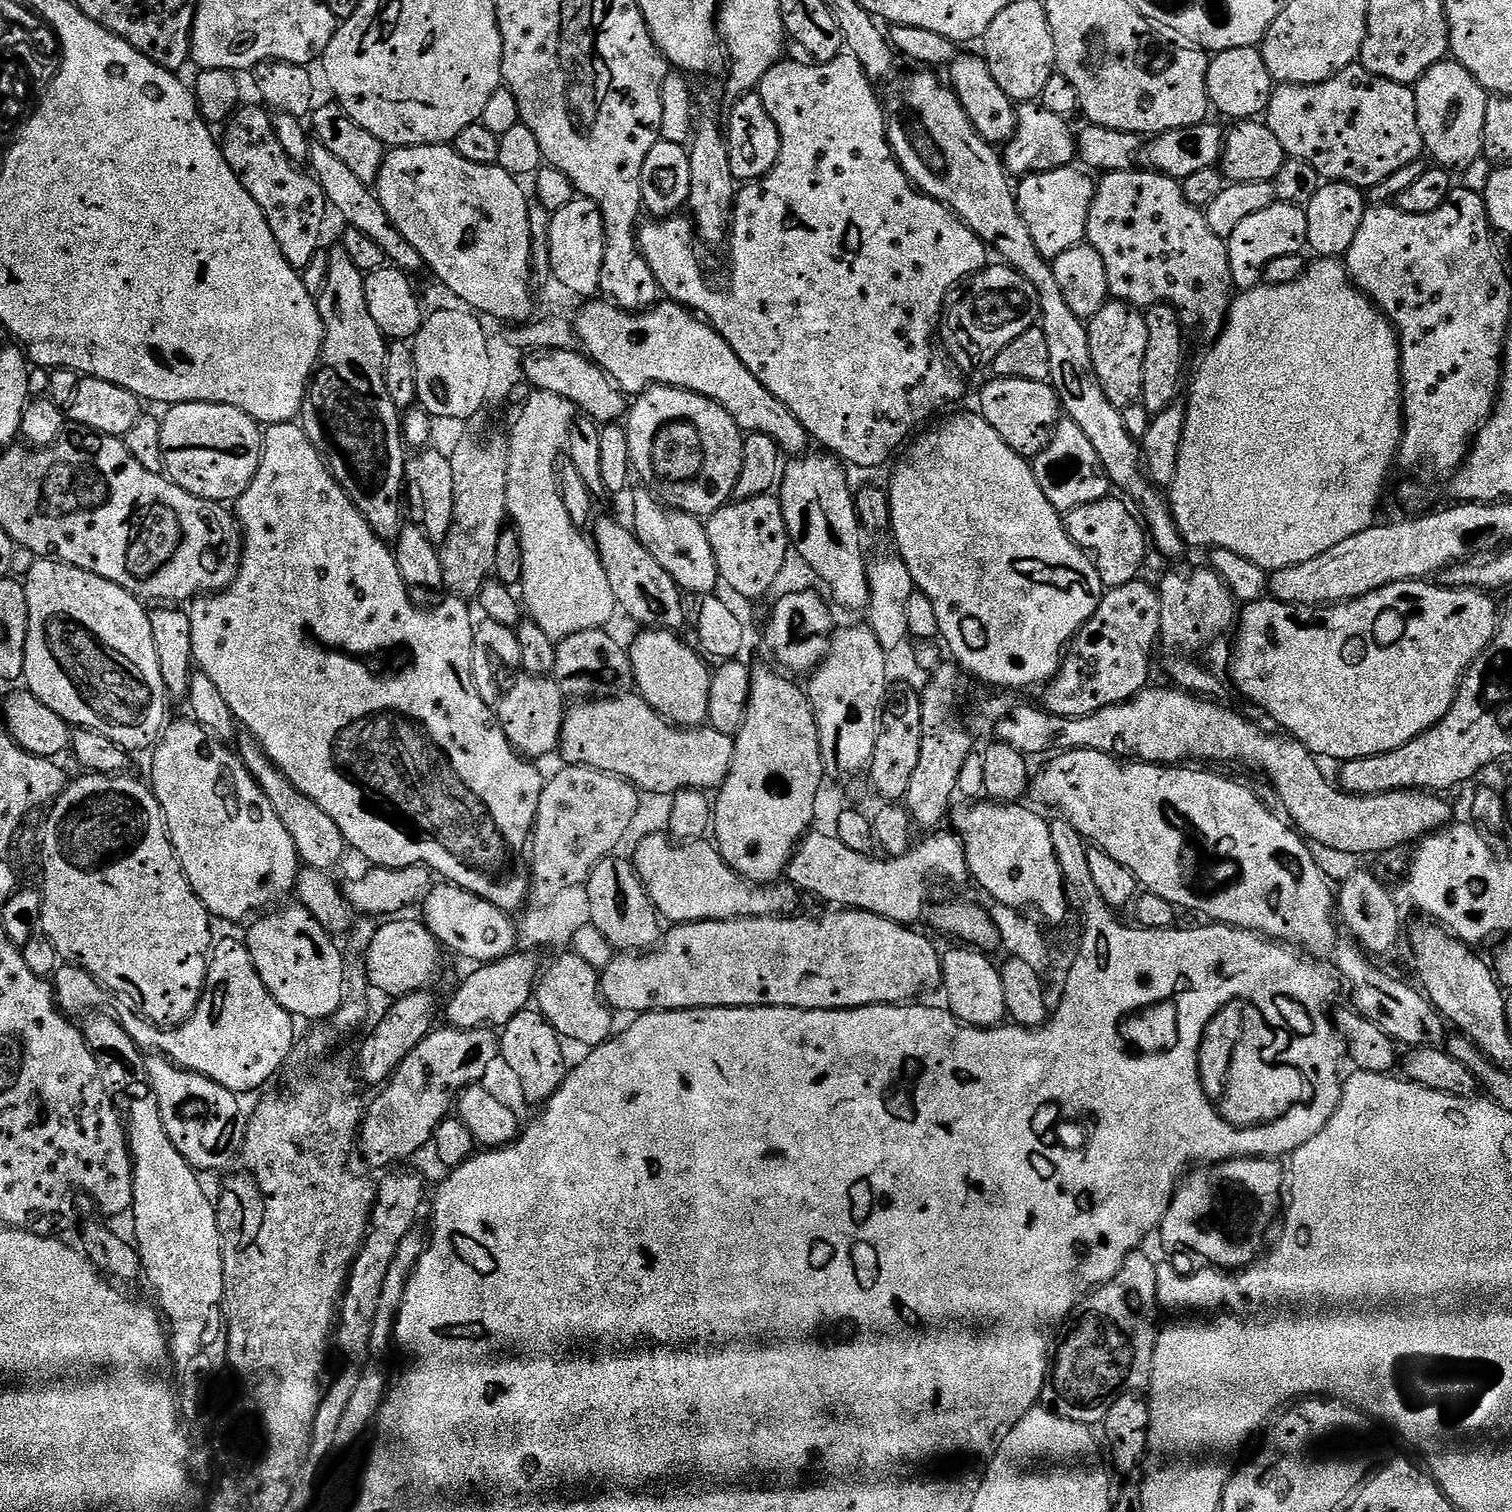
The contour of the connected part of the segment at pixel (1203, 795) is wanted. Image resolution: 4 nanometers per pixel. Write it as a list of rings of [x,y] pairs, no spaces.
[[[1073,748],[1061,751],[1056,755],[1053,755],[1051,757],[1053,760],[1041,770],[1040,777],[1037,780],[1035,777],[1035,791],[1036,788],[1040,791],[1040,796],[1046,803],[1060,808],[1059,815],[1063,819],[1068,820],[1070,826],[1074,826],[1074,830],[1078,830],[1078,834],[1082,834],[1089,845],[1101,848],[1106,854],[1110,854],[1110,858],[1114,858],[1114,862],[1118,862],[1123,868],[1130,870],[1130,874],[1134,874],[1136,883],[1141,889],[1158,894],[1158,898],[1166,898],[1166,902],[1170,902],[1177,909],[1183,910],[1185,908],[1188,912],[1197,912],[1198,915],[1204,916],[1200,918],[1203,918],[1205,921],[1229,924],[1231,928],[1241,928],[1247,932],[1255,932],[1281,944],[1295,946],[1300,950],[1305,948],[1308,951],[1305,953],[1317,961],[1325,962],[1324,960],[1328,960],[1332,956],[1333,962],[1336,963],[1337,969],[1335,968],[1335,971],[1338,973],[1338,976],[1338,971],[1340,971],[1341,977],[1339,976],[1339,979],[1341,981],[1344,979],[1352,987],[1351,1007],[1359,1012],[1360,1015],[1365,1016],[1370,1022],[1374,1022],[1374,1026],[1378,1026],[1378,1030],[1382,1030],[1391,1040],[1396,1041],[1397,1045],[1404,1046],[1404,1044],[1408,1044],[1407,1047],[1409,1049],[1414,1049],[1421,1046],[1440,1046],[1445,1043],[1446,1033],[1444,1034],[1444,1028],[1446,1029],[1446,1021],[1436,1011],[1435,1006],[1430,1003],[1428,997],[1424,995],[1419,987],[1413,986],[1411,988],[1406,981],[1395,980],[1394,977],[1387,976],[1382,969],[1375,968],[1367,960],[1369,957],[1355,943],[1352,943],[1352,945],[1347,944],[1344,940],[1340,940],[1341,929],[1338,927],[1338,920],[1334,915],[1334,888],[1328,885],[1328,880],[1324,877],[1324,872],[1320,869],[1319,862],[1312,857],[1311,850],[1313,851],[1313,849],[1309,847],[1305,837],[1301,836],[1295,827],[1289,826],[1283,819],[1280,821],[1246,785],[1239,784],[1236,780],[1227,780],[1224,776],[1215,776],[1212,772],[1199,772],[1196,768],[1188,768],[1196,766],[1161,766],[1143,762],[1121,762],[1117,757],[1107,756],[1098,750]]]

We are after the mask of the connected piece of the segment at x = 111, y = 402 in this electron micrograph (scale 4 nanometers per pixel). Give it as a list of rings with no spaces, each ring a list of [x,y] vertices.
[[[62,368],[51,373],[52,392],[50,399],[66,413],[67,419],[72,420],[84,430],[100,433],[101,436],[118,436],[123,438],[138,422],[142,414],[142,401],[130,390],[122,386],[114,386],[114,382],[106,382],[102,378],[86,376],[81,378],[68,368]]]

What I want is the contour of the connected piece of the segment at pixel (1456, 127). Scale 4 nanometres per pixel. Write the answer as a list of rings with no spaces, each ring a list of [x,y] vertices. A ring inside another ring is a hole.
[[[1445,58],[1426,70],[1424,77],[1416,81],[1414,91],[1418,130],[1422,130],[1427,155],[1432,155],[1437,165],[1449,170],[1464,168],[1476,159],[1479,161],[1484,150],[1489,93],[1484,91],[1474,74],[1457,60]]]

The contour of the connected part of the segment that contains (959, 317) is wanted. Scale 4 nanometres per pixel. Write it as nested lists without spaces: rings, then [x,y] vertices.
[[[1003,262],[993,263],[968,277],[963,284],[949,292],[948,299],[944,301],[942,336],[944,332],[947,355],[961,373],[969,374],[975,368],[987,369],[994,358],[998,358],[998,354],[1002,354],[1002,350],[1006,350],[1006,346],[1018,338],[1018,334],[1026,334],[1026,330],[1037,327],[1039,319],[1040,299],[1032,283],[1015,268],[1009,268]]]

